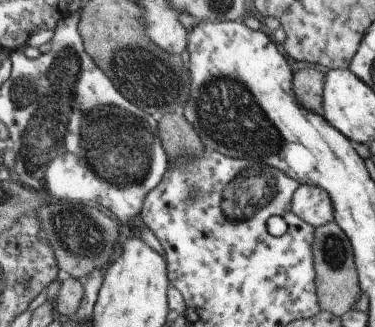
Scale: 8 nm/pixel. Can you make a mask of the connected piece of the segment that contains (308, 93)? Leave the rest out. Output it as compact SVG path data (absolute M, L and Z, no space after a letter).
M303 68L293 73L293 95L307 111L322 115L322 87L324 75L317 69Z

